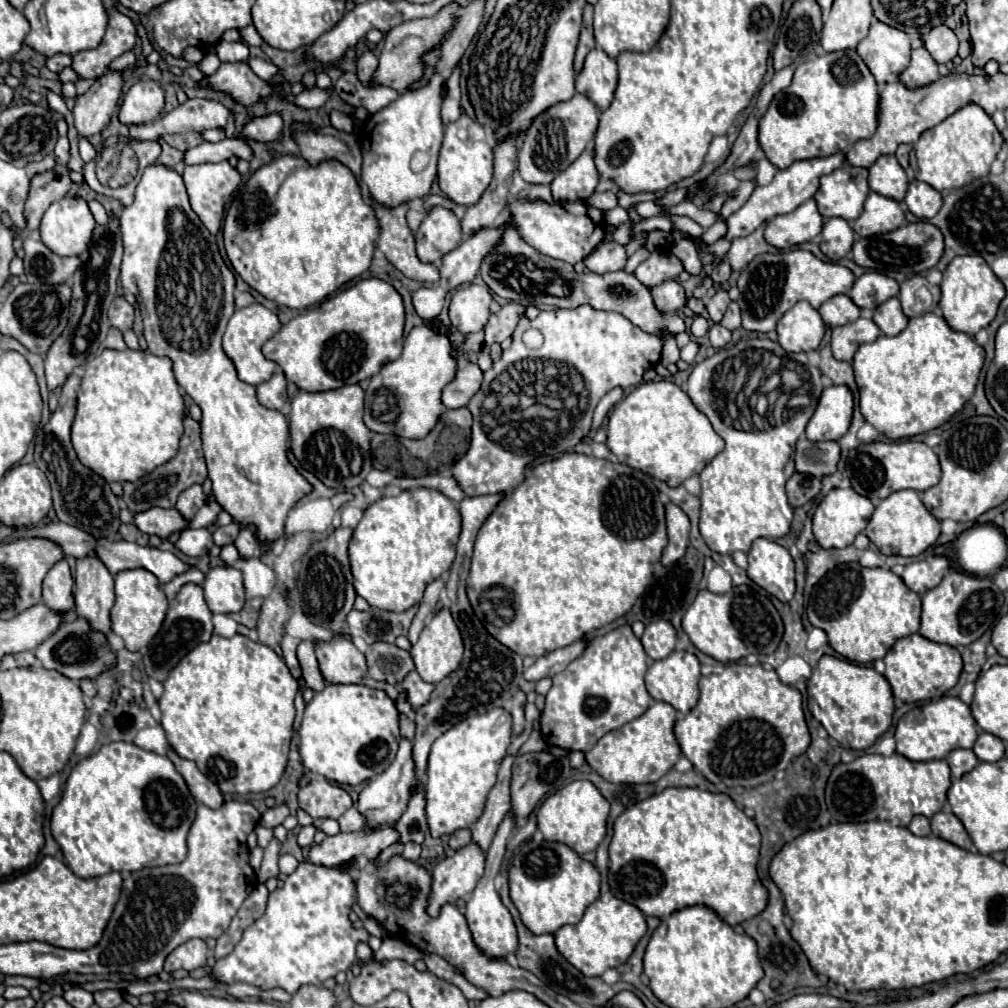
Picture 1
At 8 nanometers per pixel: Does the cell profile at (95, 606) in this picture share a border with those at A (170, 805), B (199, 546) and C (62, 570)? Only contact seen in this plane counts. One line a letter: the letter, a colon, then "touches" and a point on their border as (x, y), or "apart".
A: apart
B: apart
C: touches (72, 589)

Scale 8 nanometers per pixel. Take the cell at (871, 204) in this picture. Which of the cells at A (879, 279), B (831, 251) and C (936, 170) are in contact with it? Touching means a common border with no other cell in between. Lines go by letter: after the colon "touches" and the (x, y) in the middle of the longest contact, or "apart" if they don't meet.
A: apart
B: touches (853, 229)
C: apart

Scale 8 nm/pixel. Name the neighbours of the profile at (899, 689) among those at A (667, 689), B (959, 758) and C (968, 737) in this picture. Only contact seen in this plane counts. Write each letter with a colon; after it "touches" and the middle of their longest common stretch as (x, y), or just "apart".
A: apart
B: apart
C: touches (932, 699)

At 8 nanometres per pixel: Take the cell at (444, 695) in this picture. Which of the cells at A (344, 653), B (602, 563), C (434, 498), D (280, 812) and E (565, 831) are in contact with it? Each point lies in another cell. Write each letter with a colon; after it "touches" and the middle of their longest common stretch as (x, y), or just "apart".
A: apart
B: touches (468, 597)
C: touches (458, 537)
D: apart
E: apart

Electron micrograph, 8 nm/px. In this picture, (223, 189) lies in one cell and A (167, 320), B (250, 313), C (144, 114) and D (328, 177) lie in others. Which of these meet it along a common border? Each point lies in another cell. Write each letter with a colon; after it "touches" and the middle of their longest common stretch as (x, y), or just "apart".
A: touches (192, 207)
B: apart
C: apart
D: touches (228, 205)

